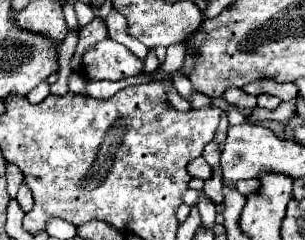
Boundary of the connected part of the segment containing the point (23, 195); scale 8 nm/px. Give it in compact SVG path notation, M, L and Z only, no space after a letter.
M26 184L20 186L16 200L18 200L18 204L20 204L20 208L22 208L24 212L30 212L30 210L32 210L32 194L30 194L30 190L28 190Z

